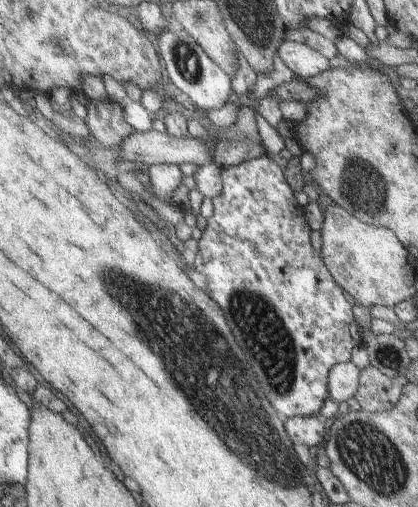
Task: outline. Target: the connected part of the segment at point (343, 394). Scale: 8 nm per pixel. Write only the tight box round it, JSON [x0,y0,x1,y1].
[329,362,359,404]

